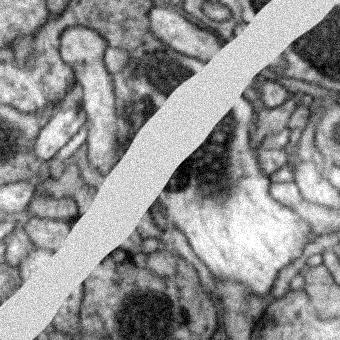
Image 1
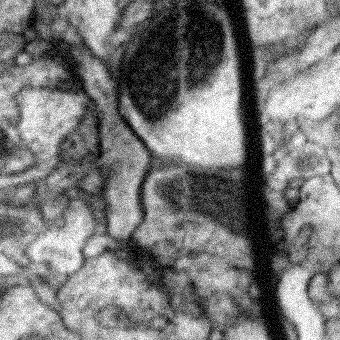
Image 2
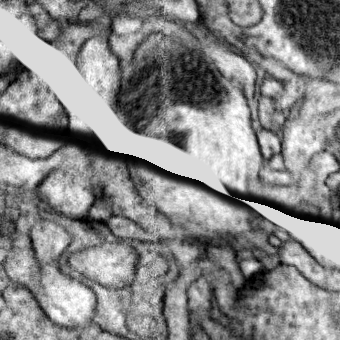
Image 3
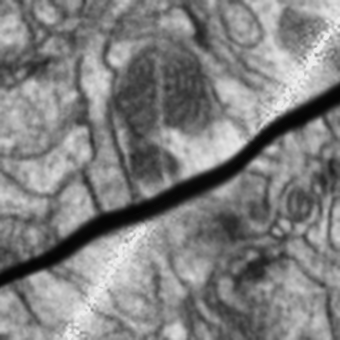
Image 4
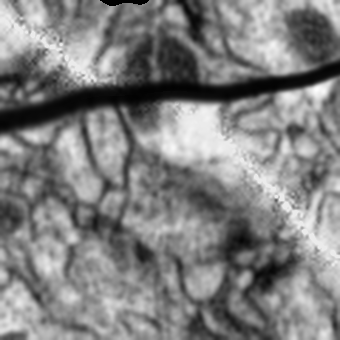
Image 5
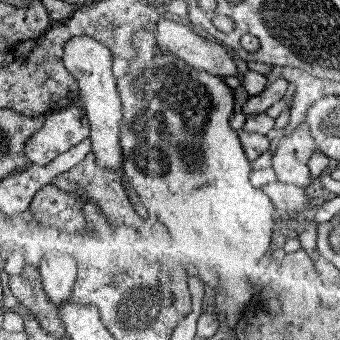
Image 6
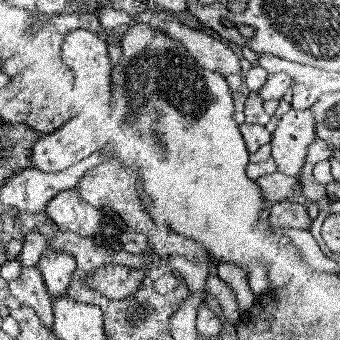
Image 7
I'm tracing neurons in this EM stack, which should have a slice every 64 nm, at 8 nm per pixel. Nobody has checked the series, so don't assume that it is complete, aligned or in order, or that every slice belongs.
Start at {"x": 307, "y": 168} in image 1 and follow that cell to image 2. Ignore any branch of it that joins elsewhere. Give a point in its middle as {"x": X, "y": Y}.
{"x": 313, "y": 94}

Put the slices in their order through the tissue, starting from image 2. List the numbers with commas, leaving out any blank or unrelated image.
2, 5, 4, 3, 7, 6, 1

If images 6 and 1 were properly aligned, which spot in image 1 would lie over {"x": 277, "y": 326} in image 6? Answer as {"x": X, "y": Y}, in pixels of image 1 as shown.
{"x": 282, "y": 336}

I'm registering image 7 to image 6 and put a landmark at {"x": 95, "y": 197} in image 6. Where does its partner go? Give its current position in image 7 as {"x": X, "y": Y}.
{"x": 110, "y": 205}

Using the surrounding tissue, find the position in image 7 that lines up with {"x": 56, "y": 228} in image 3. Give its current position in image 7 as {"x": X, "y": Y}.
{"x": 64, "y": 246}

